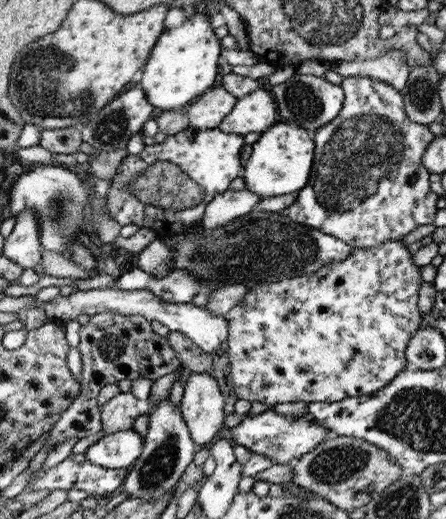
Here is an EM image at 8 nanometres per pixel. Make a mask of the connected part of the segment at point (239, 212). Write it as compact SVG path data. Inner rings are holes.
M247 189L241 191L226 190L214 196L213 200L206 204L201 224L205 229L219 228L240 216L249 214L259 200L260 196Z

